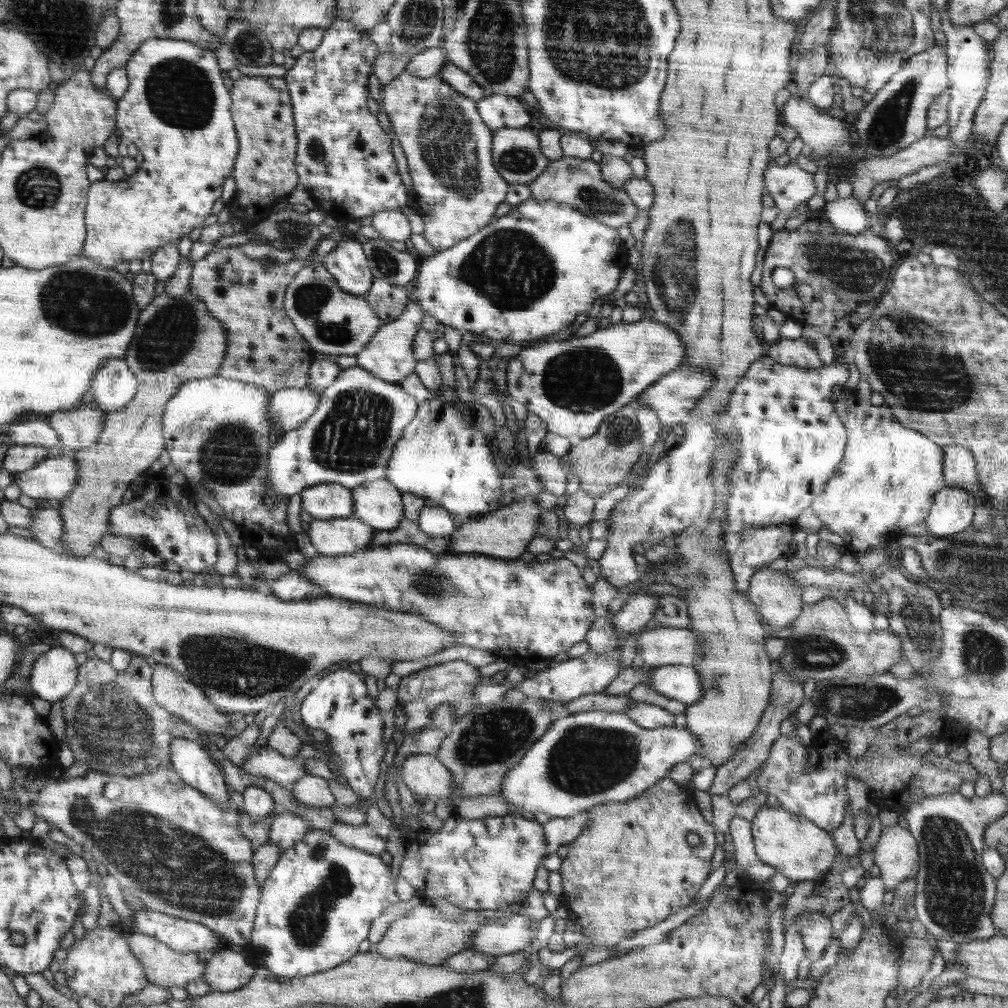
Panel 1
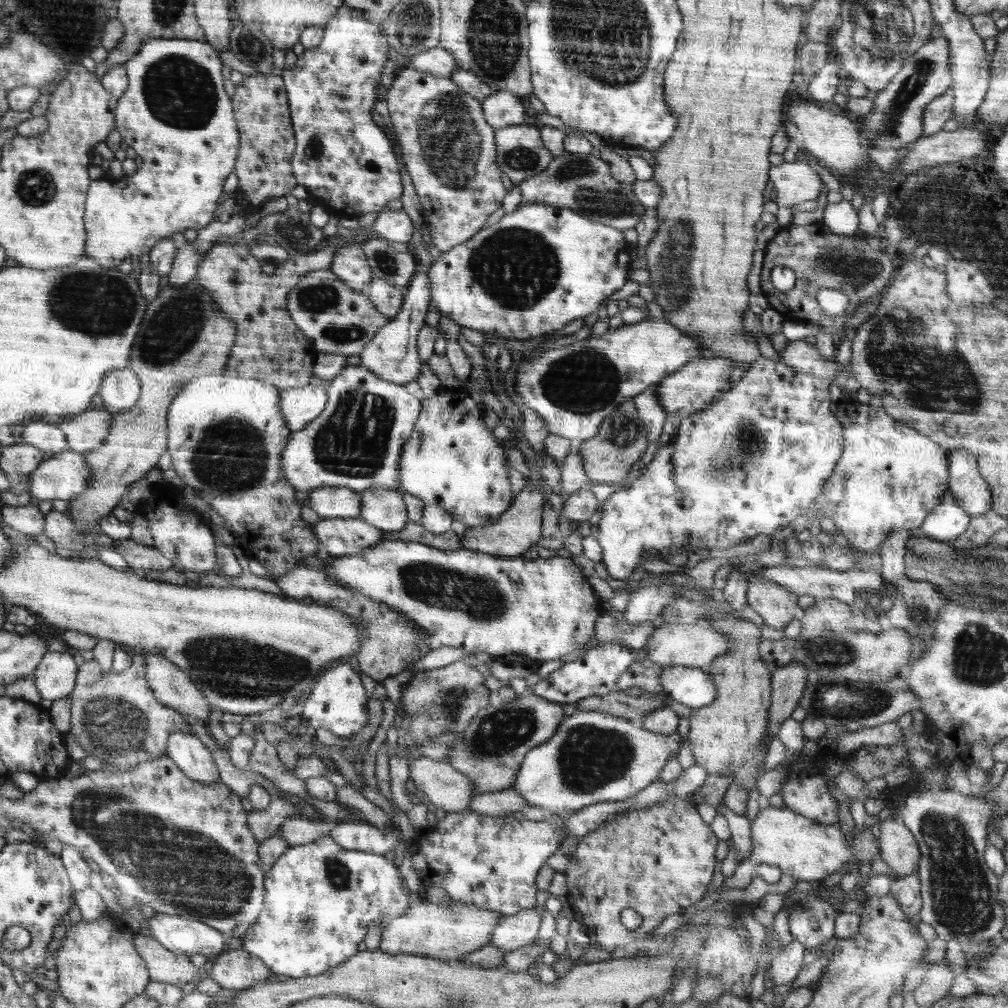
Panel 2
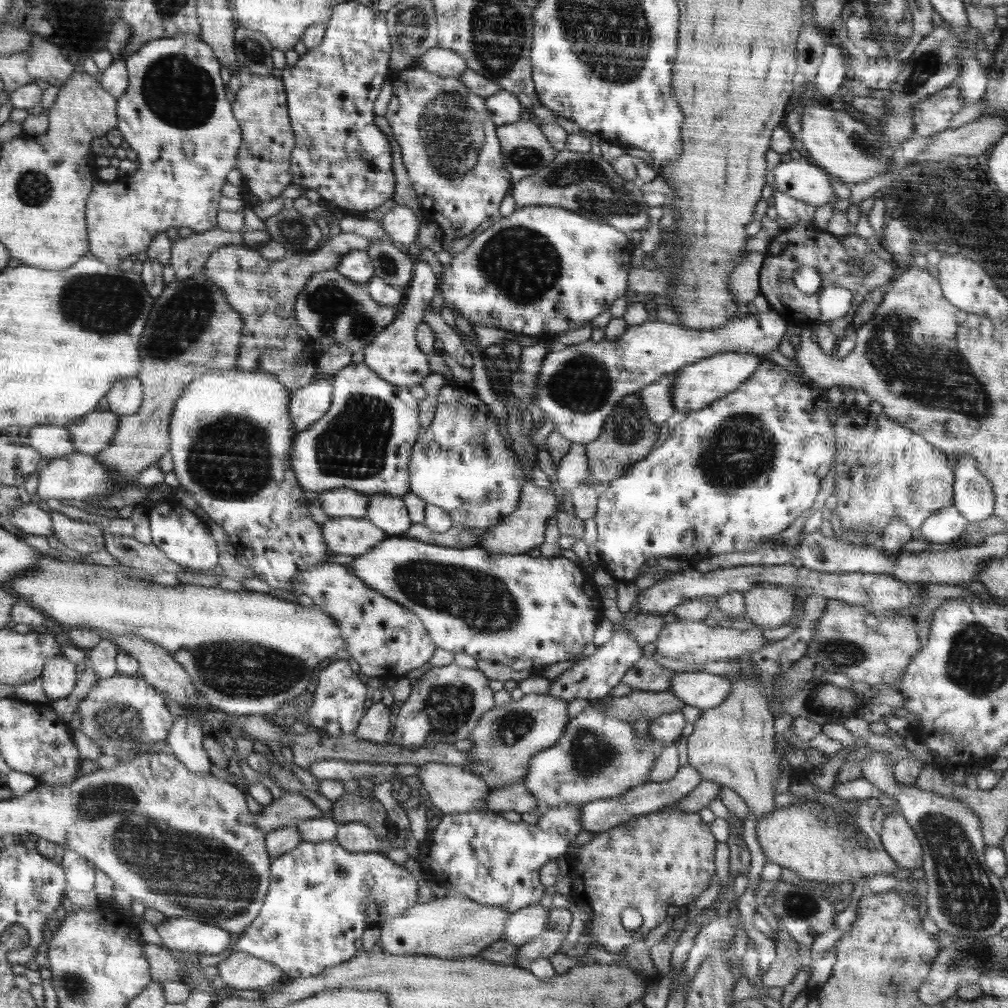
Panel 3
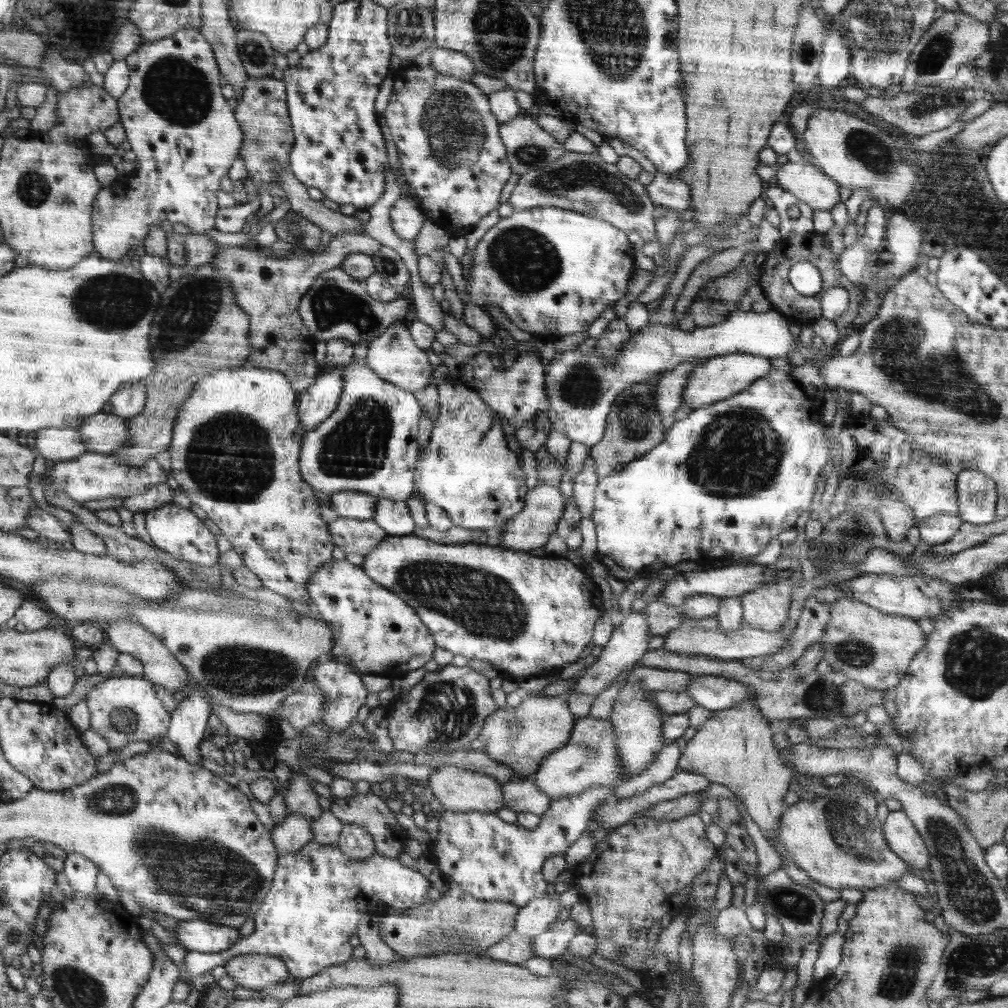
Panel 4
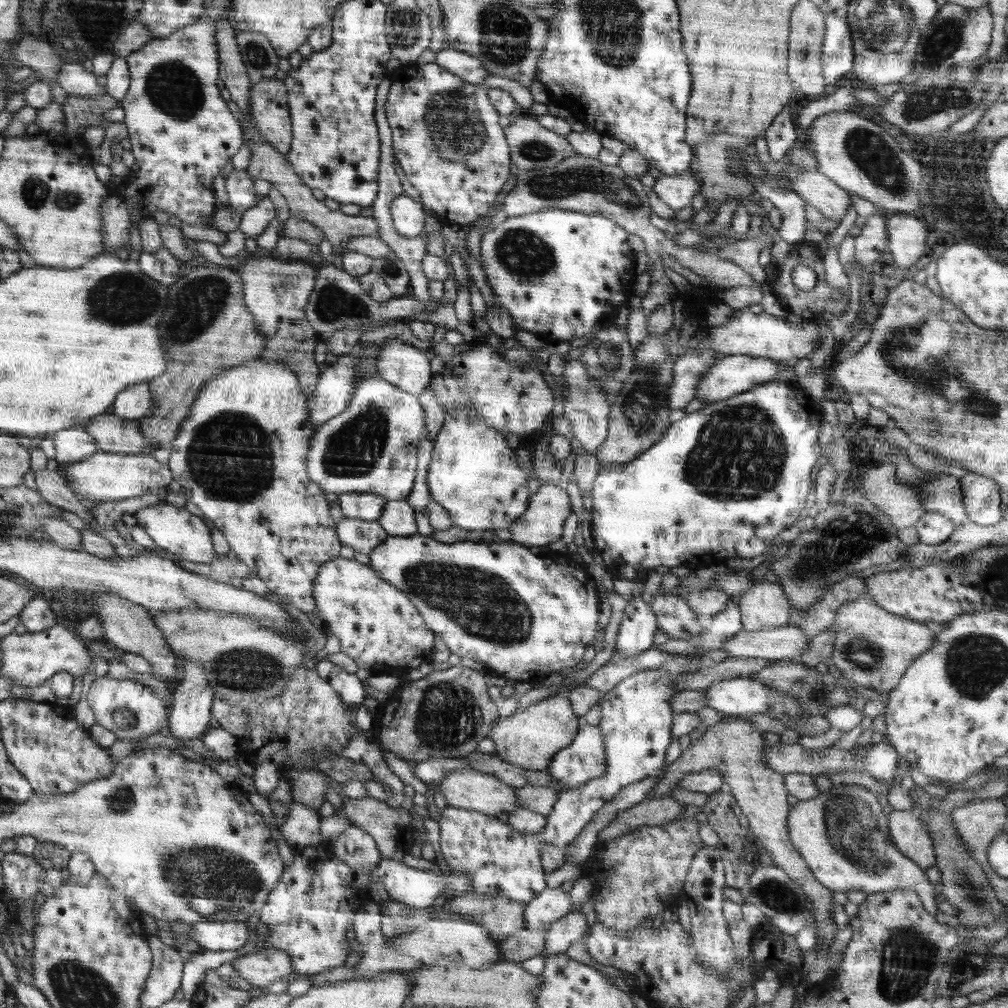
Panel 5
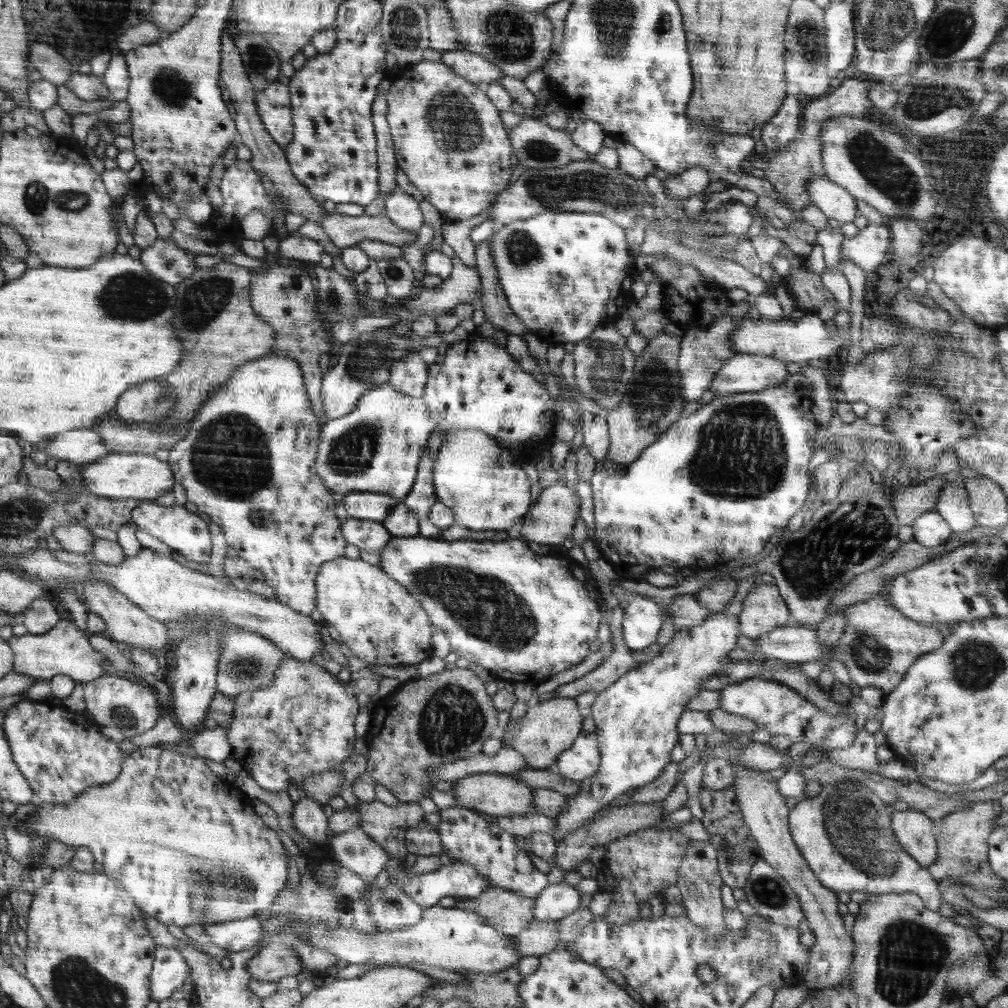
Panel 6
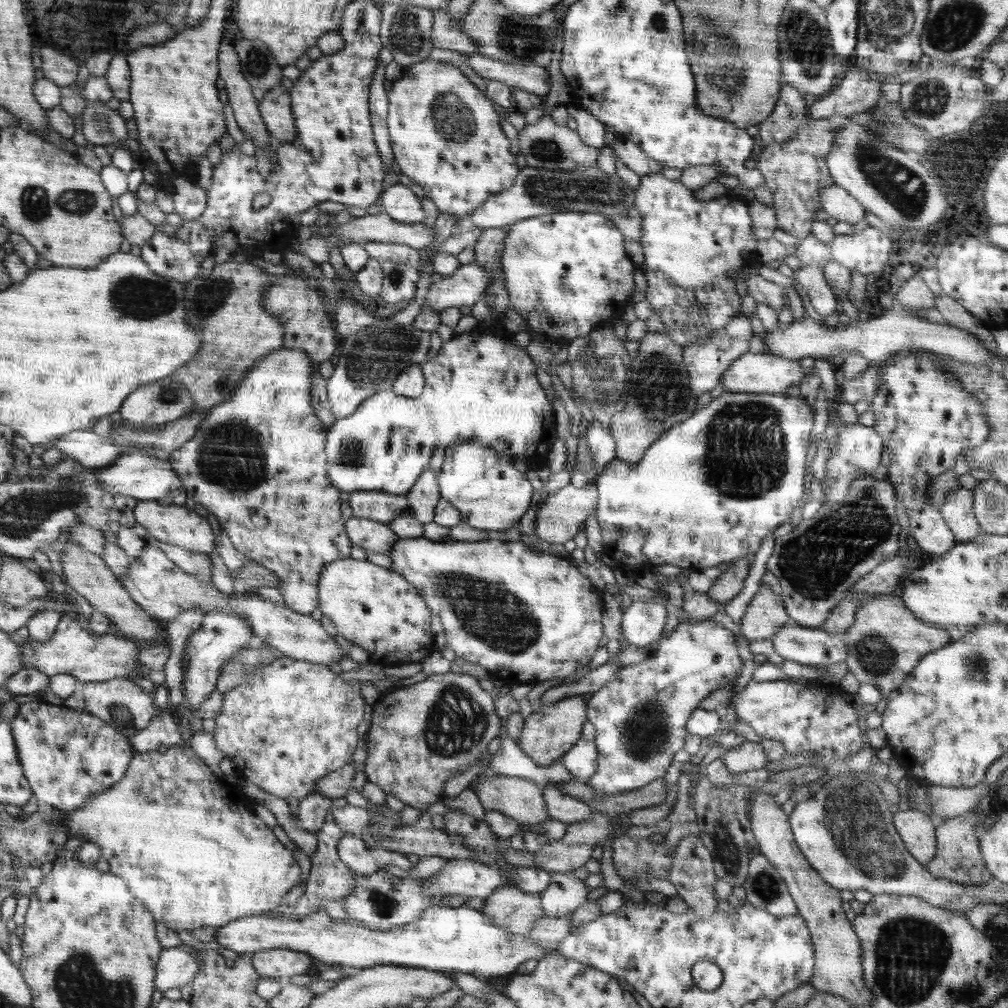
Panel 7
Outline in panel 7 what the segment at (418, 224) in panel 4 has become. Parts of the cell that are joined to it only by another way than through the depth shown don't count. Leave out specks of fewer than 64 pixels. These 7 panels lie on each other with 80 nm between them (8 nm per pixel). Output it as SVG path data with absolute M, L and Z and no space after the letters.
M398 182L386 189L382 194L382 212L400 223L414 224L427 219L417 197L408 186Z

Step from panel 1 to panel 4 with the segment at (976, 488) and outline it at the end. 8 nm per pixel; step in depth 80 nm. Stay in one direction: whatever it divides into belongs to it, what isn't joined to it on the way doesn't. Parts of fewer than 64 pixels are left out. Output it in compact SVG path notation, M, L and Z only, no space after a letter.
M963 469L957 474L959 517L963 522L983 525L997 519L998 490L988 474Z

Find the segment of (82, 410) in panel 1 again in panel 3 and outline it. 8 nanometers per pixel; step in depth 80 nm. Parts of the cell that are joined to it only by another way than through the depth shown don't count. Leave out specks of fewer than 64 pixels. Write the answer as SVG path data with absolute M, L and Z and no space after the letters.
M94 411L65 428L70 433L76 451L82 455L96 455L106 450L118 430L120 415L112 411Z

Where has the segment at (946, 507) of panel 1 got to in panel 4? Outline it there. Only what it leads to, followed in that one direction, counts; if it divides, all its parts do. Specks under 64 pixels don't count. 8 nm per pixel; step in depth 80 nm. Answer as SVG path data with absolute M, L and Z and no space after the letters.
M950 513L934 514L916 522L920 538L930 545L948 542L958 532L963 520Z

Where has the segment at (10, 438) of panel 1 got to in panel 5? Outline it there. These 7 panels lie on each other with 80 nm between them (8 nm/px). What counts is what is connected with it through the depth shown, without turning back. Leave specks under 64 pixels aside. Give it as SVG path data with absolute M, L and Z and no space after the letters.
M74 427L50 433L42 438L40 449L59 464L80 462L98 452L94 438L86 433L85 428Z

